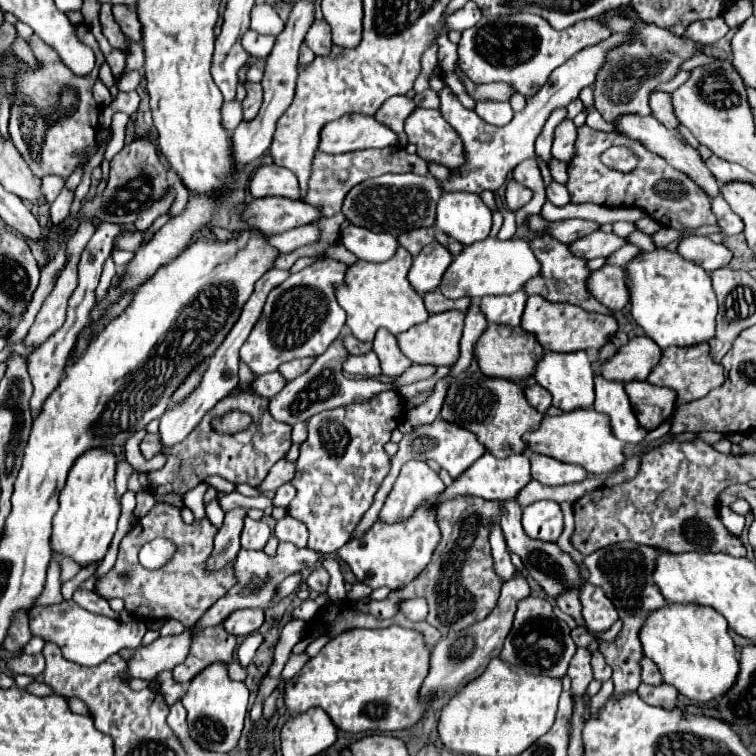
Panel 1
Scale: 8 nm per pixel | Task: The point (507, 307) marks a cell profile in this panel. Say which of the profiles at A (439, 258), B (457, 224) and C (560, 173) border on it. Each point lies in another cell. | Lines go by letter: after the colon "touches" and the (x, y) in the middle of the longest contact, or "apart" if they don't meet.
A: apart
B: apart
C: apart

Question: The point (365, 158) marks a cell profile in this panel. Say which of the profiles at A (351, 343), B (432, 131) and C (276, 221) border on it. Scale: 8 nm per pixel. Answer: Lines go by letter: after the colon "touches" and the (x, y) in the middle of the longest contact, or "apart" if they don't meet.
A: apart
B: touches (422, 158)
C: touches (314, 205)

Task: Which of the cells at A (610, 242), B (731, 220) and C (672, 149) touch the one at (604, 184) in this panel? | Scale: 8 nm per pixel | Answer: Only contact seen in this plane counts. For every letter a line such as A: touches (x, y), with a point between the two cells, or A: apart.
A: apart
B: touches (713, 211)
C: touches (666, 161)

